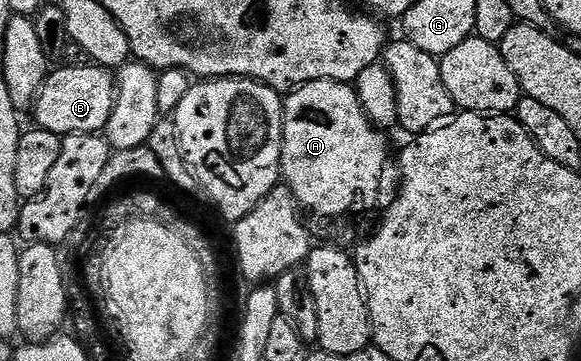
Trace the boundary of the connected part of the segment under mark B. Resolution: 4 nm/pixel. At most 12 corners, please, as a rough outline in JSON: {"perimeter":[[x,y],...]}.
{"perimeter":[[63,64],[34,100],[37,128],[102,133],[116,77]]}

